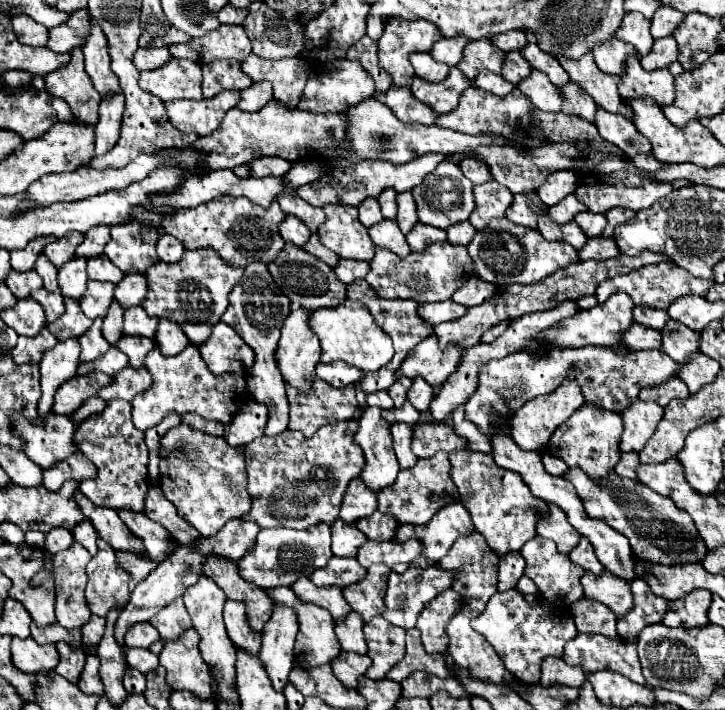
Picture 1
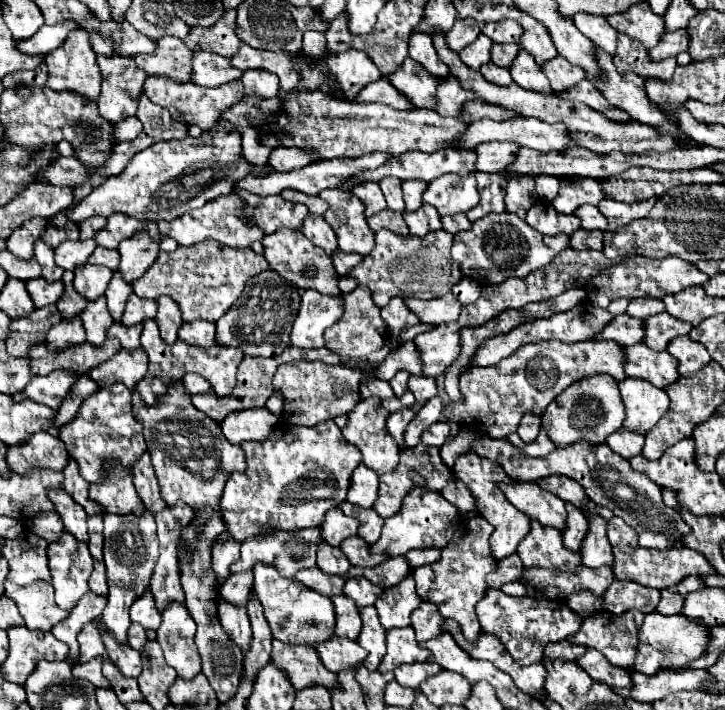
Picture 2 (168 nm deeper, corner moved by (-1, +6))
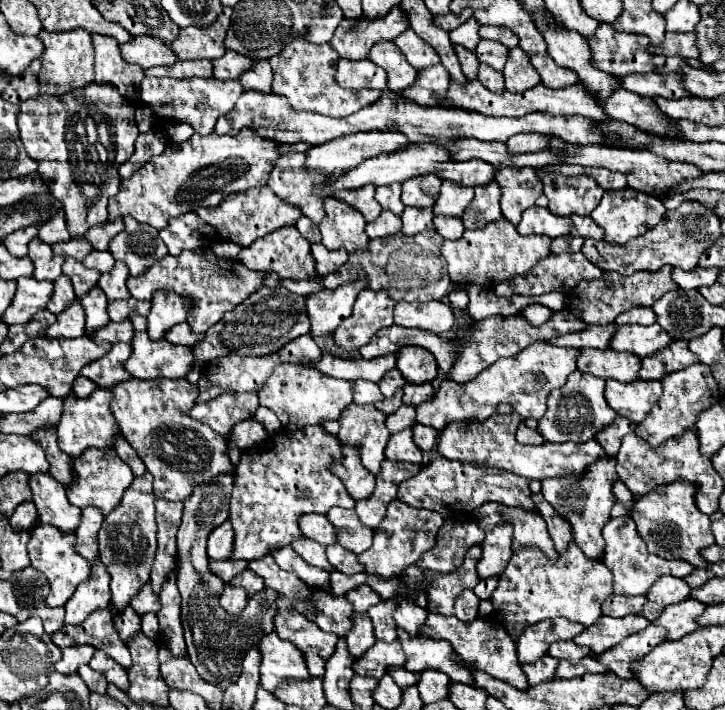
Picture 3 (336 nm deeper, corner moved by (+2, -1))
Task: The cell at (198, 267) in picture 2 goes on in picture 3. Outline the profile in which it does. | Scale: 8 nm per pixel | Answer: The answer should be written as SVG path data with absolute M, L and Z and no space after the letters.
M193 249L193 251L181 251L181 255L177 257L165 255L165 259L153 263L143 275L129 277L127 289L135 299L143 299L143 301L151 301L153 293L159 289L175 291L179 295L187 295L195 299L195 309L189 315L189 325L195 333L205 333L211 325L221 321L221 317L227 311L235 309L251 293L263 287L261 281L263 281L263 271L251 271L243 267L243 263L239 261L219 259L213 255L211 249Z

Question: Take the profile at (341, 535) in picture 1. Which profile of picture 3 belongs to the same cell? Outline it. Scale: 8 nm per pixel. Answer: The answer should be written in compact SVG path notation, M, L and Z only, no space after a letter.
M301 515L299 529L305 537L315 539L321 545L335 543L335 527L331 527L331 523L327 523L325 515Z

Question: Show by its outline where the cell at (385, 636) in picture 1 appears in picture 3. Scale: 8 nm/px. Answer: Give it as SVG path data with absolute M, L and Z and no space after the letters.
M367 613L363 615L351 615L351 631L345 635L349 651L353 657L359 657L363 651L367 651L367 647L371 647L371 643L375 643L375 635L373 635L373 627L371 627L371 619Z

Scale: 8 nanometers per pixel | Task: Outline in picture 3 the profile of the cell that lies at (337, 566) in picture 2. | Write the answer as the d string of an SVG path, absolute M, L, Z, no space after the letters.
M297 537L293 539L291 547L309 563L309 565L315 565L319 569L325 569L325 571L331 571L331 565L327 563L327 557L325 557L325 547L315 543L313 539L307 539L307 537Z

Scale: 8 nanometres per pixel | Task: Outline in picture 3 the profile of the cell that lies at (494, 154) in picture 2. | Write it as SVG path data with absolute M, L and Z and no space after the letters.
M519 133L513 135L507 141L507 147L511 147L511 151L539 151L543 147L547 147L551 141L549 135L537 135L537 133Z

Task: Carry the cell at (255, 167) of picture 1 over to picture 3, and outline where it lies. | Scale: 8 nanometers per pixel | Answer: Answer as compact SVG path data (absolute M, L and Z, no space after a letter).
M365 131L359 135L343 135L307 151L307 167L323 169L327 175L335 169L349 171L363 159L407 147L409 139L401 131Z

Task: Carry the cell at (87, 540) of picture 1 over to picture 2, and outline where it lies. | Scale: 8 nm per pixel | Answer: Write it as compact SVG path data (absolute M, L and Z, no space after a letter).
M64 490L62 492L50 492L50 500L54 500L56 512L64 522L64 528L74 534L78 540L88 540L88 528L86 528L86 512L84 508L72 500Z

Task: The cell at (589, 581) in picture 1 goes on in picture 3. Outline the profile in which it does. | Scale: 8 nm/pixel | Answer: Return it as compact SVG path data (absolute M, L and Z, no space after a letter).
M601 457L595 463L587 467L581 475L567 475L567 477L555 477L555 479L543 479L541 493L551 503L557 515L561 515L573 529L573 539L579 545L579 549L589 559L599 559L605 549L605 541L601 537L601 529L611 517L611 507L615 505L613 495L613 483L619 479L615 471L617 459L615 457Z

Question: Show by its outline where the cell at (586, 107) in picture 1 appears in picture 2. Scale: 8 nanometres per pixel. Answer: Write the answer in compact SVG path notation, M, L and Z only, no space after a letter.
M556 56L554 60L546 62L546 64L542 66L542 70L544 70L544 74L548 76L548 80L550 80L550 84L552 84L552 90L554 90L556 94L562 94L562 92L570 90L572 86L580 84L580 82L586 78L586 74L584 74L584 70L582 70L580 66L570 64L570 62L564 60L562 56Z

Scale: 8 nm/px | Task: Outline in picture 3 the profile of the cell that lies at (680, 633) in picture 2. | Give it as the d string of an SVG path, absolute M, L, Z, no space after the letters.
M649 623L647 629L623 639L623 643L611 647L611 651L603 651L603 655L595 655L595 659L603 663L617 677L631 679L631 671L627 671L627 667L631 667L635 659L641 659L643 655L647 655L647 651L651 651L655 643L663 643L663 641L665 641L663 627Z

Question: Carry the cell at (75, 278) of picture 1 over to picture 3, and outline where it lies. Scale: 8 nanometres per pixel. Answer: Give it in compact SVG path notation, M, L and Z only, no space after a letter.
M73 237L69 241L63 243L55 243L53 251L55 255L63 255L63 257L75 257L77 261L83 261L87 253L91 253L91 243L87 243L85 237Z

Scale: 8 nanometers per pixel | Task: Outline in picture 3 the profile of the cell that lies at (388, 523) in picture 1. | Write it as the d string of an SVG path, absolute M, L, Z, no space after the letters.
M333 507L327 513L327 519L335 527L337 543L341 547L347 547L355 555L359 555L371 547L371 531L373 529L363 527L363 523L359 523L359 517L355 515L353 509Z

